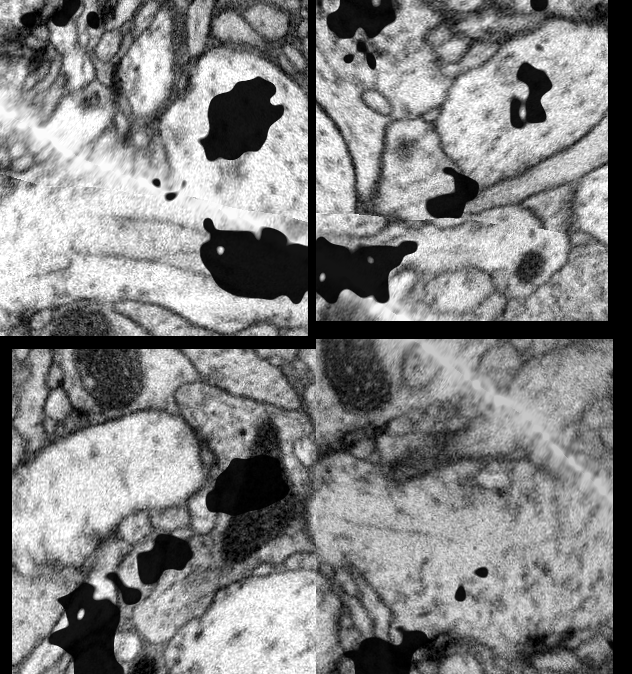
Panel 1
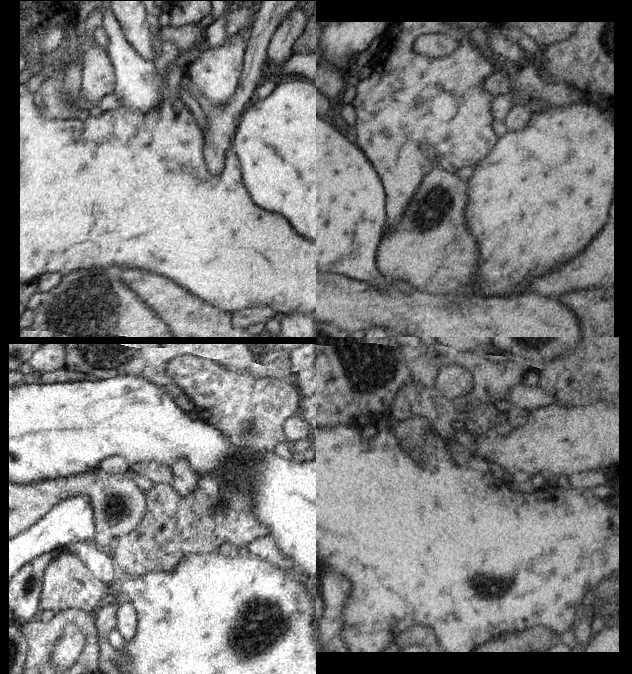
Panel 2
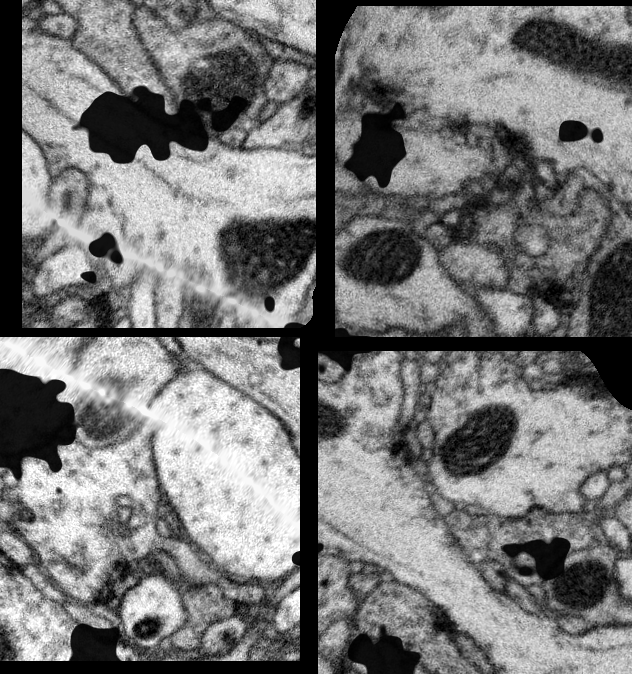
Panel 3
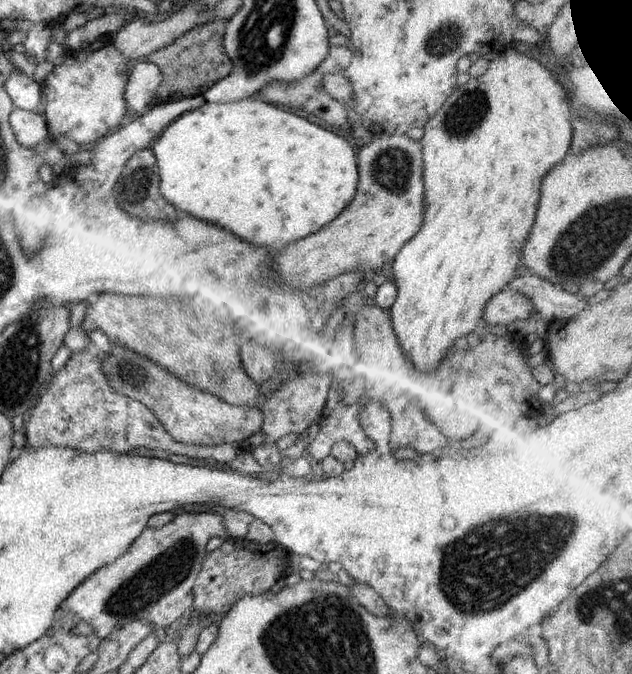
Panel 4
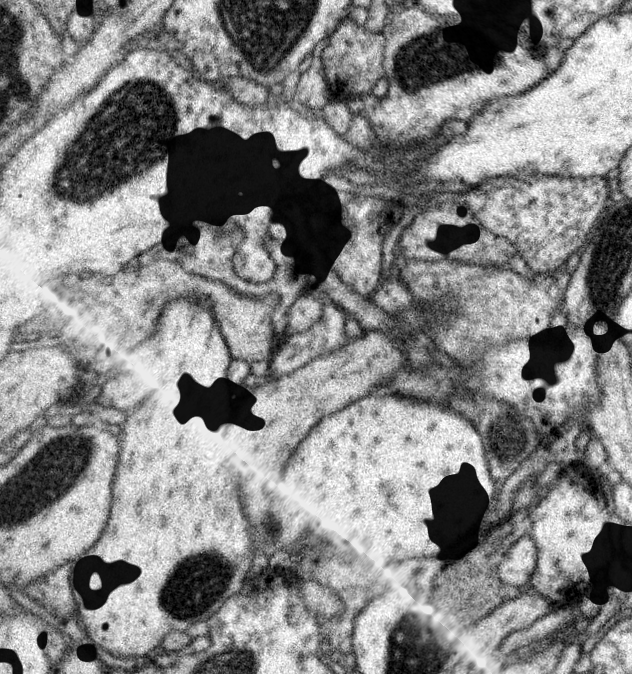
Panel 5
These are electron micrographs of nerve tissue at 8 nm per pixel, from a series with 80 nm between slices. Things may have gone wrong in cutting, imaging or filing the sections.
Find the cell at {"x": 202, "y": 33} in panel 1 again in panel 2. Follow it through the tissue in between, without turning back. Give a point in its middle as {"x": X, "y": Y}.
{"x": 280, "y": 48}

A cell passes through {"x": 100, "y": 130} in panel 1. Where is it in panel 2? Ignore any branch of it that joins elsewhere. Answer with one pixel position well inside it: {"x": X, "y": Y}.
{"x": 138, "y": 84}

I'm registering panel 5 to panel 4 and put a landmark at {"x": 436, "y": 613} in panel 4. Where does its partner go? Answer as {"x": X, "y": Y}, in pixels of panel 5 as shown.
{"x": 175, "y": 85}

